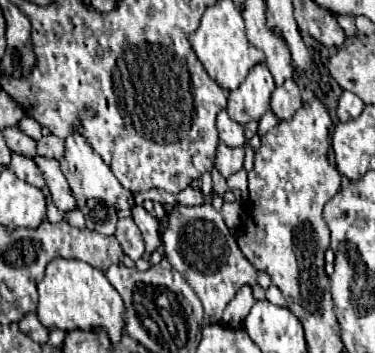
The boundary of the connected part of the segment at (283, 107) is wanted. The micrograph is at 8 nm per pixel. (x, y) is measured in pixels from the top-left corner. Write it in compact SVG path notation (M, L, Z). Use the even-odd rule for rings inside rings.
M288 79L288 81L284 81L284 85L280 85L280 87L274 89L270 109L280 119L290 119L300 105L302 105L300 87L298 87L298 83L294 79Z

